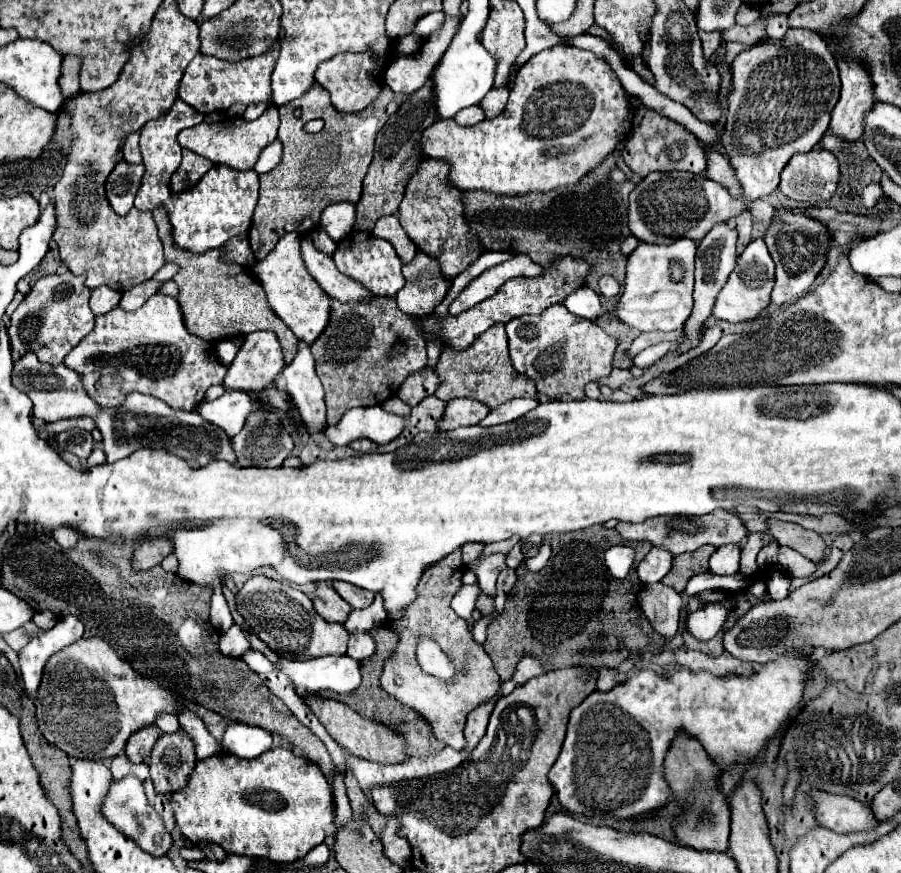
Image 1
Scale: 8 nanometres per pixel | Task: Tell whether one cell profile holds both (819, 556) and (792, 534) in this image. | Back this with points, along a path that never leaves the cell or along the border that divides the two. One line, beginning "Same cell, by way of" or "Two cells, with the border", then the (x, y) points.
Same cell, by way of (804, 544)

